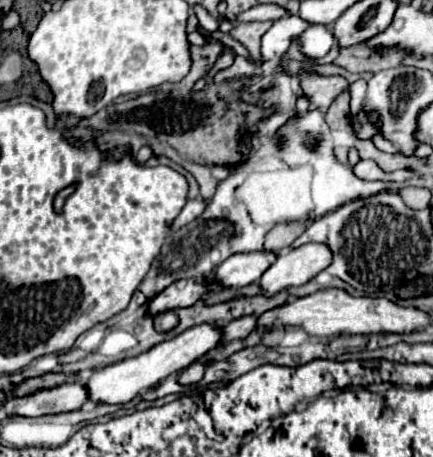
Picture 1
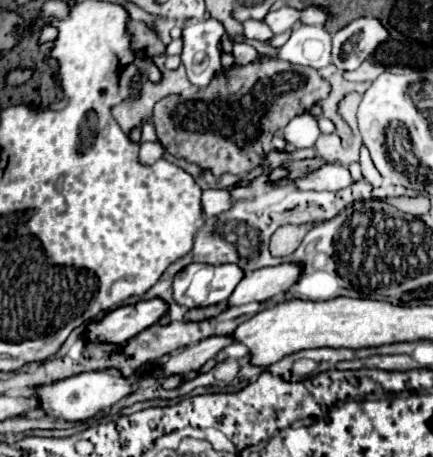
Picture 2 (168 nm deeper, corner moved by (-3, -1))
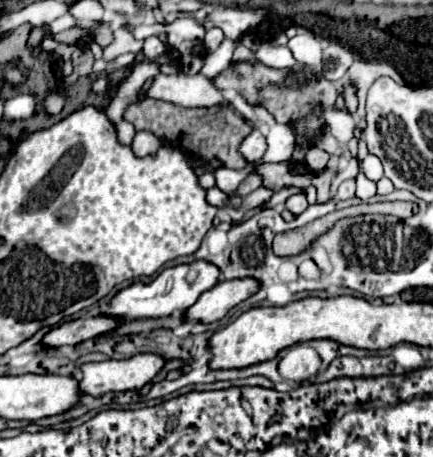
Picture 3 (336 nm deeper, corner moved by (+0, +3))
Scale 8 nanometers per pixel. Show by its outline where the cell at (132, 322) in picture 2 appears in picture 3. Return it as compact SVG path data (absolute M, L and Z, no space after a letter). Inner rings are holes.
M93 316L93 318L79 318L65 322L61 326L55 326L49 330L41 344L45 348L59 348L59 346L75 346L79 342L85 342L89 338L95 338L99 334L107 334L119 326L121 320L113 320L111 316Z

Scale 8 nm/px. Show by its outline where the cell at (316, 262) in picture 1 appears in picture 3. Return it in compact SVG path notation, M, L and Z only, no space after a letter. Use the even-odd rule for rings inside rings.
M221 280L211 290L203 292L199 300L183 312L185 322L197 320L201 324L221 320L233 306L257 292L257 280Z

